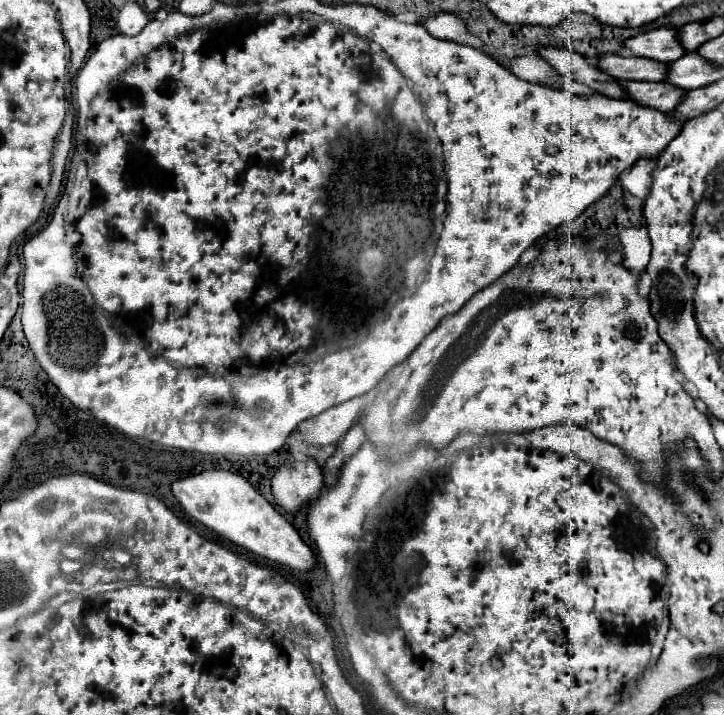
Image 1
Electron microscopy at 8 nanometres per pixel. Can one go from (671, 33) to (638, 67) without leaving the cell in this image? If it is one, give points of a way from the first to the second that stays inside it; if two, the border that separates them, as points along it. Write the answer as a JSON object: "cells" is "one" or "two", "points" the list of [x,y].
{"cells":"two","points":[[635,55],[644,58],[651,58],[652,60],[658,60],[658,62],[669,63]]}

